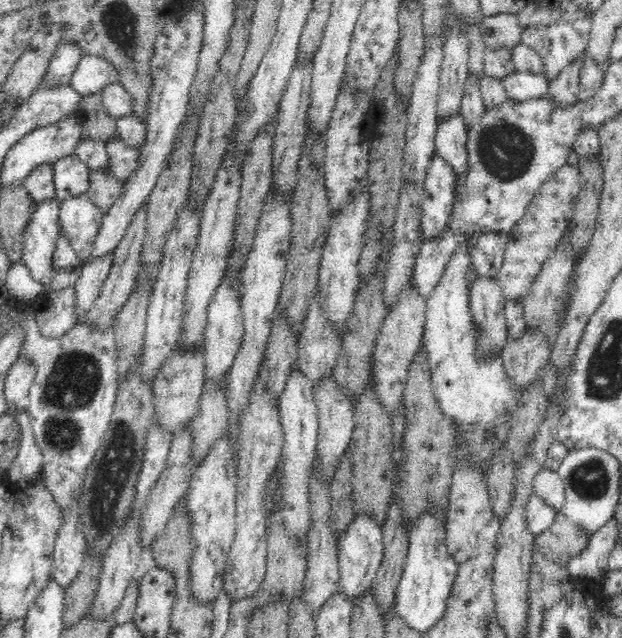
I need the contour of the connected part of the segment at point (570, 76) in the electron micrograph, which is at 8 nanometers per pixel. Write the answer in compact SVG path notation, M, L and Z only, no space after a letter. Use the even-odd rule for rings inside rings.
M576 57L556 79L549 81L549 89L545 98L556 105L576 105L580 87L580 73L582 73L583 59Z

